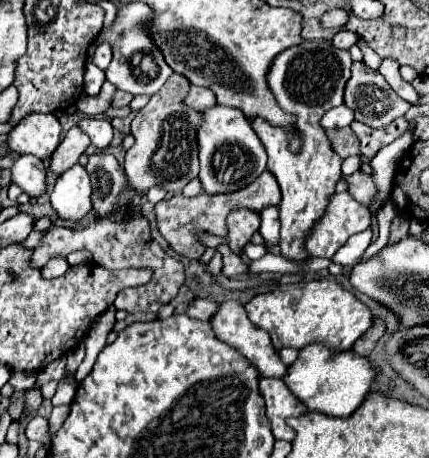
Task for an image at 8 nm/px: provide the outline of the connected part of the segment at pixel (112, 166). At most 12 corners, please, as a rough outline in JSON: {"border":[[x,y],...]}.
{"border":[[108,152],[88,156],[96,216],[114,210],[126,182]]}

